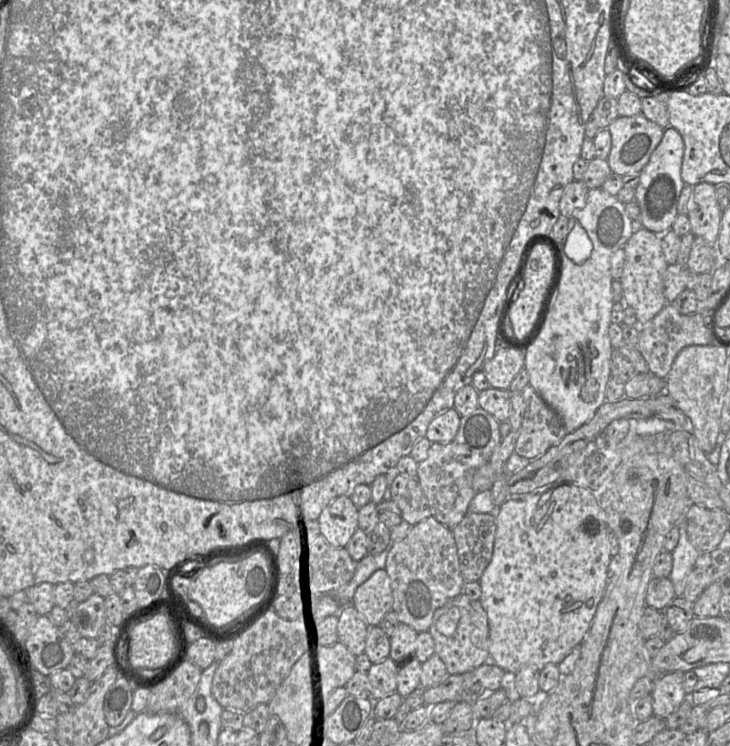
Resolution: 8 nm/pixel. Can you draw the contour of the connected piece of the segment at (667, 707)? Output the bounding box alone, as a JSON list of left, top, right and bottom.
[651,672,688,719]

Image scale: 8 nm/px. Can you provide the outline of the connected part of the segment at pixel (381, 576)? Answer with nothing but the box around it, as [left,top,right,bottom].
[350,570,393,627]

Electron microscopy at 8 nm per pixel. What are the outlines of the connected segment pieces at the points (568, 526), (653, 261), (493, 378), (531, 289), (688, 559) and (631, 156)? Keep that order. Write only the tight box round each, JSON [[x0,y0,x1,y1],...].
[[479,482,612,675],[619,227,668,325],[480,348,525,390],[502,244,558,339],[669,519,701,597],[607,114,664,176]]

